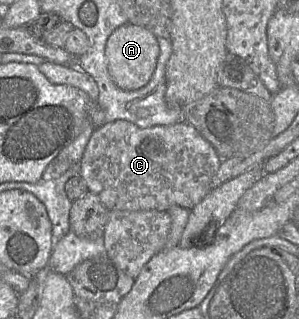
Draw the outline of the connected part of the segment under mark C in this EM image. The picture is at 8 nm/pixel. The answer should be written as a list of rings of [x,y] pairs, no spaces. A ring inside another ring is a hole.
[[[116,120],[94,130],[78,163],[78,175],[109,211],[167,211],[173,205],[190,210],[215,188],[212,180],[220,163],[221,159],[213,146],[194,126],[183,120],[150,128],[140,128],[126,120]]]

